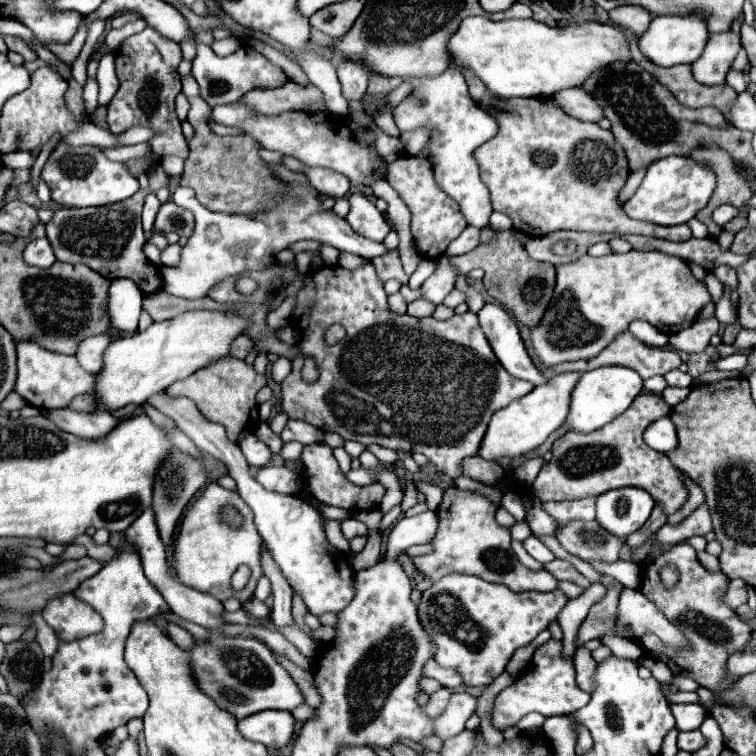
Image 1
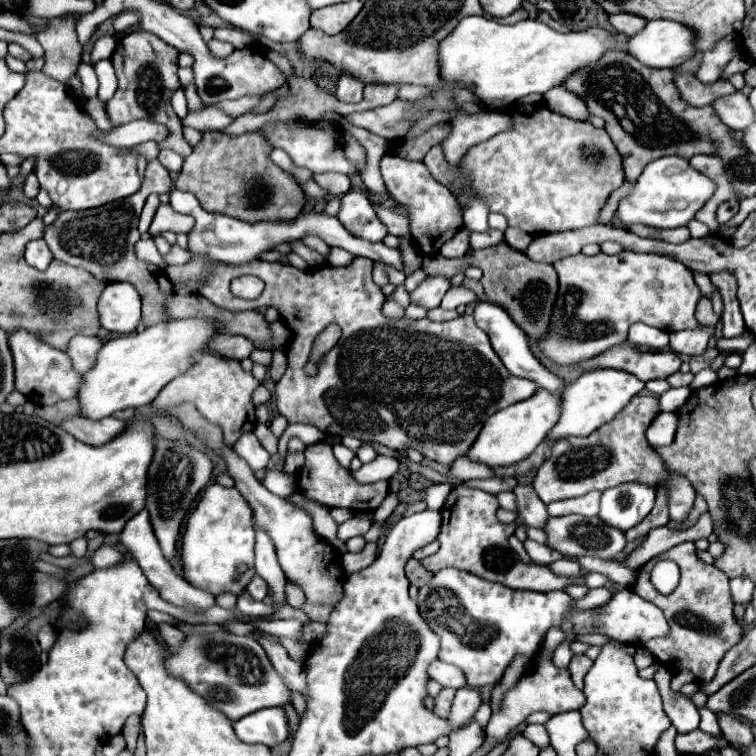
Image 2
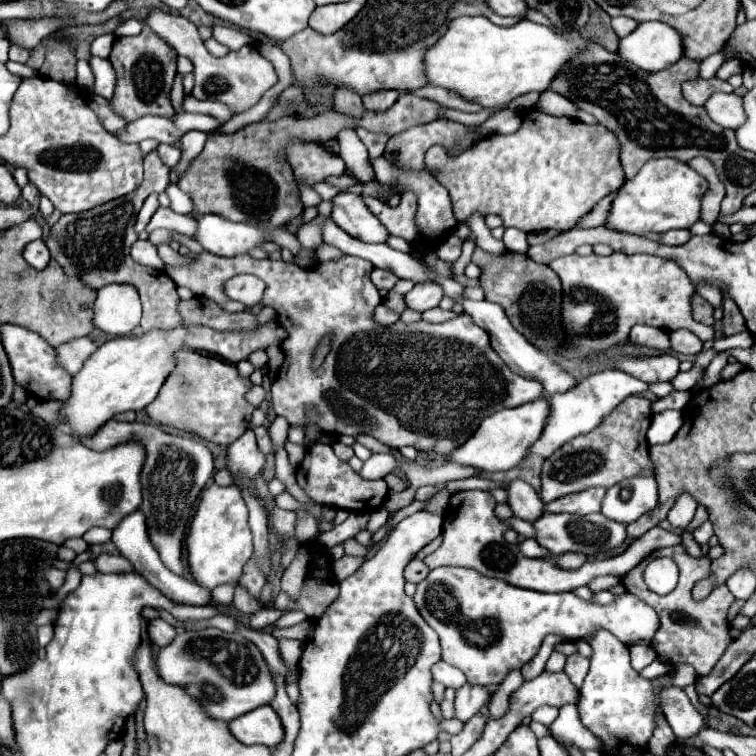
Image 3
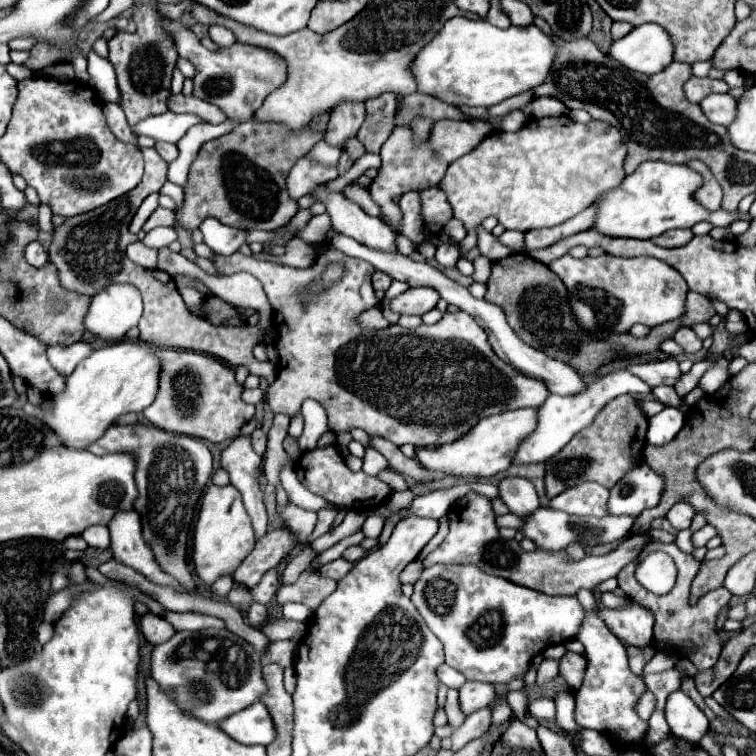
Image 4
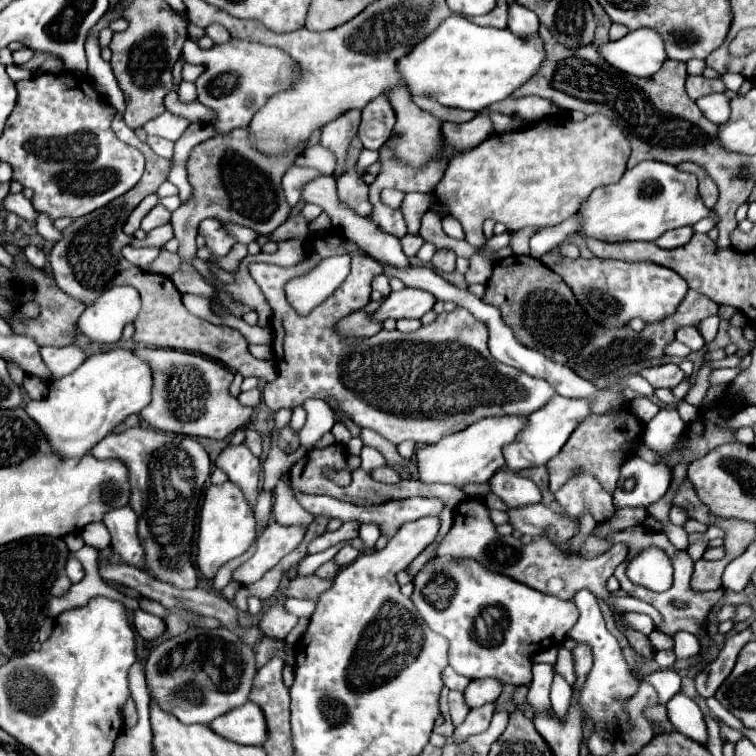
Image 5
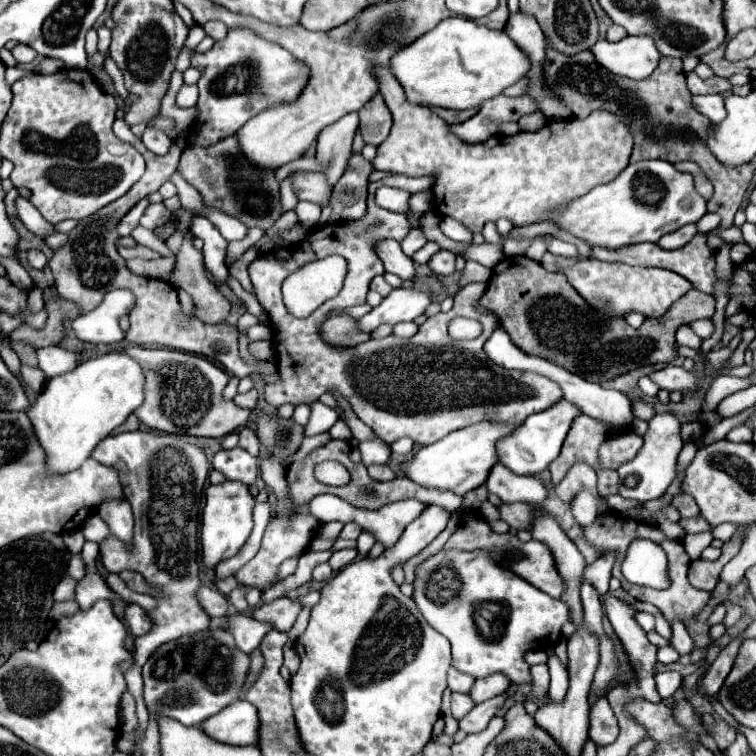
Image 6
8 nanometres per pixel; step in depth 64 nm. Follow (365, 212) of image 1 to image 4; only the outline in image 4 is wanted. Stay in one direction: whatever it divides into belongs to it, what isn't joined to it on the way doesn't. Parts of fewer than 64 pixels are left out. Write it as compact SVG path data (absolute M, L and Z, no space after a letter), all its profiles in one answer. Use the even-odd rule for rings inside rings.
M318 184L310 196L316 202L322 202L326 206L326 212L332 218L332 228L344 236L354 238L356 242L376 248L382 252L396 254L396 232L392 232L390 226L386 226L380 218L372 218L360 210L360 206L346 200L340 192L328 190L324 184Z

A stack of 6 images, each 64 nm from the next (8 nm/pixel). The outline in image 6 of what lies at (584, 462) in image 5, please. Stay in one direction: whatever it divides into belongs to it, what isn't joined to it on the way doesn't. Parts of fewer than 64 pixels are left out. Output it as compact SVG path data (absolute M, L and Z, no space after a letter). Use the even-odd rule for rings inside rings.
M586 414L576 416L576 420L572 422L572 428L564 440L562 454L550 466L552 482L558 484L576 460L584 460L596 470L598 468L596 466L598 464L598 446L616 434L618 432L614 432L612 428L604 426L602 422L598 422L594 418L588 418ZM598 470L598 492L600 496L610 496L618 492L618 472Z

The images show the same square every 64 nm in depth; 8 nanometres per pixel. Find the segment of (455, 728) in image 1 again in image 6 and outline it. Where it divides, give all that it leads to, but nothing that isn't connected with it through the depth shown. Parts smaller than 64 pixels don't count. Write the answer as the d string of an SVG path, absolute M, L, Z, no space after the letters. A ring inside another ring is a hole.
M496 672L496 674L488 676L488 678L476 680L476 684L474 684L472 690L470 690L470 696L472 696L472 700L474 700L476 704L480 704L480 702L484 702L484 700L490 700L490 698L506 692L508 686L510 686L508 676L504 676L502 672Z

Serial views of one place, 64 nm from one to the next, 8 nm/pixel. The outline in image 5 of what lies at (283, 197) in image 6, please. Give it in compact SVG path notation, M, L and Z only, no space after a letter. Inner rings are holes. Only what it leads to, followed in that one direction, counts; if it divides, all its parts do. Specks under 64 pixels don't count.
M298 166L290 168L290 170L284 174L284 178L282 178L282 188L284 188L284 196L286 196L286 200L288 200L290 206L298 204L302 186L304 186L306 182L310 182L312 178L316 178L316 176L320 176L320 172L310 170L310 168L298 168Z

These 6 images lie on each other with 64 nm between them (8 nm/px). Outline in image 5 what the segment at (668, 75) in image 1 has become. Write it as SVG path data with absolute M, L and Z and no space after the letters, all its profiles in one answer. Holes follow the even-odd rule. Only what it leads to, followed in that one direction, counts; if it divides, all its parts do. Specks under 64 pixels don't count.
M688 76L686 80L686 92L690 94L690 98L700 98L704 94L712 94L712 92L726 92L726 86L722 82L722 78L714 78L708 80L704 76Z

